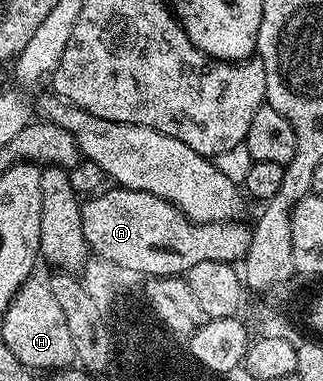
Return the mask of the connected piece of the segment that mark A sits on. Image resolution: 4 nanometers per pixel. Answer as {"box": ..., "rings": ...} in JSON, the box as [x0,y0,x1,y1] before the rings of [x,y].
{"box":[81,186,251,277],"rings":[[[112,186],[108,189],[100,190],[98,193],[92,194],[81,206],[81,225],[88,248],[98,258],[113,262],[119,265],[124,271],[143,275],[142,277],[183,277],[189,269],[193,269],[193,265],[201,265],[201,261],[221,261],[222,263],[234,264],[236,261],[242,260],[246,255],[249,245],[251,244],[251,227],[248,224],[239,223],[240,221],[228,221],[226,223],[192,223],[182,211],[178,211],[174,205],[167,199],[157,197],[153,193],[145,193],[144,191],[134,191],[128,187]]]}

